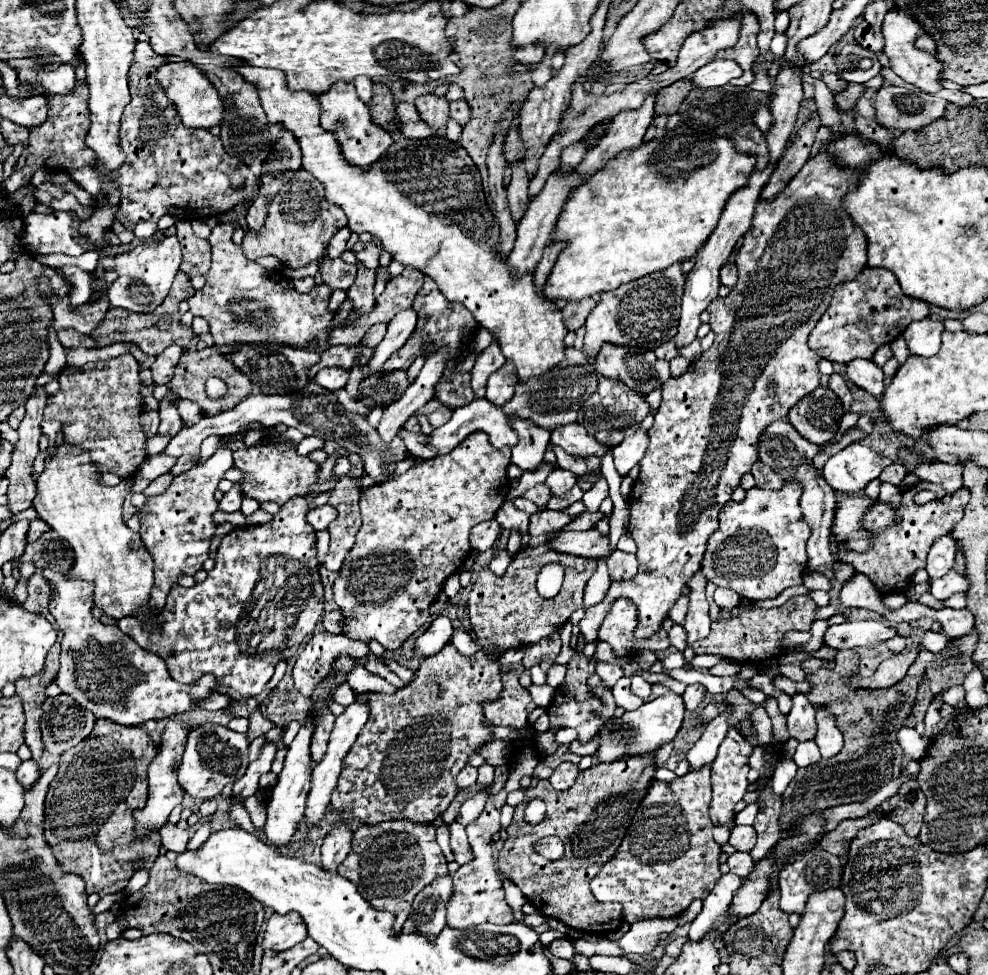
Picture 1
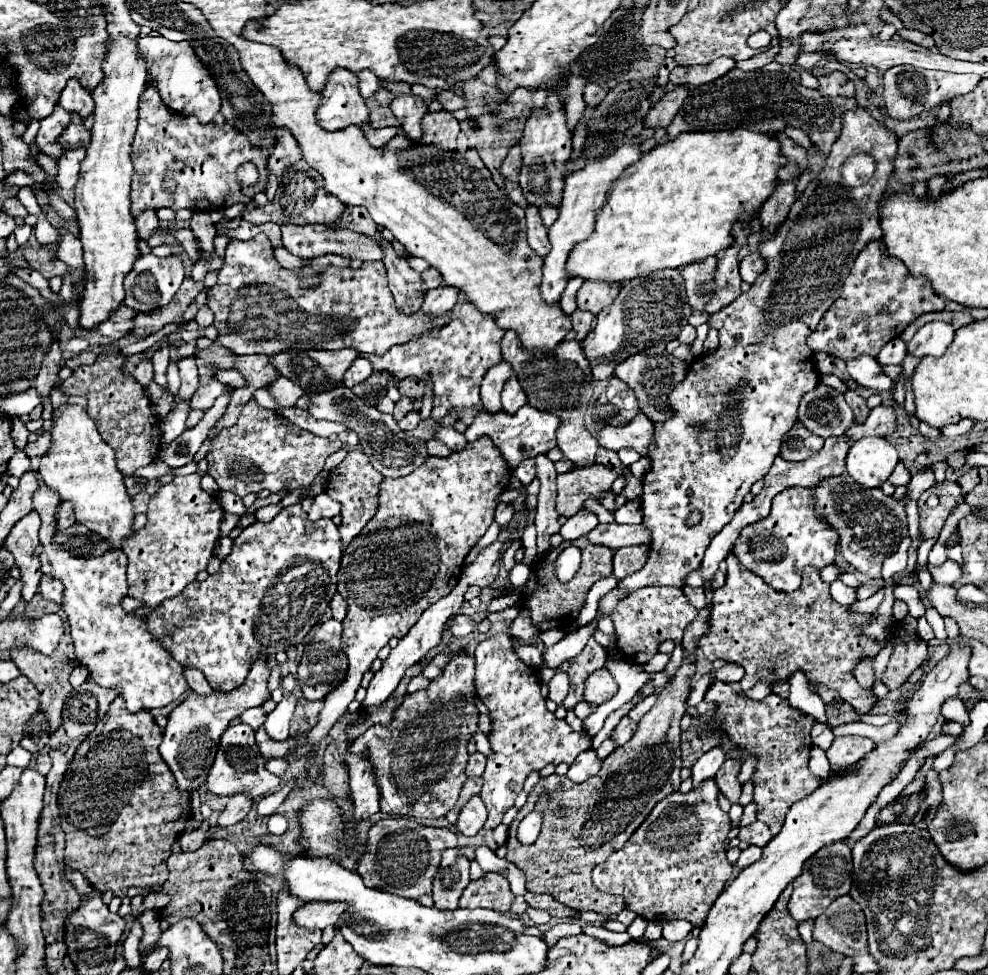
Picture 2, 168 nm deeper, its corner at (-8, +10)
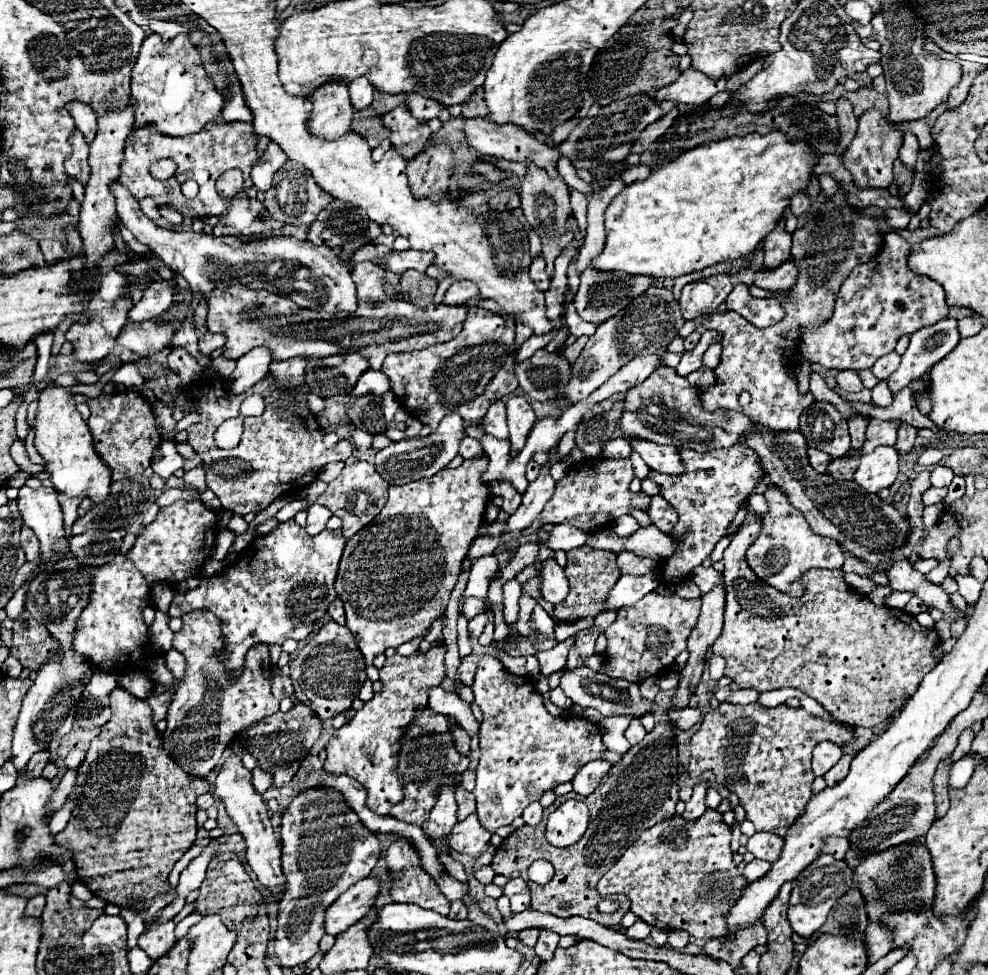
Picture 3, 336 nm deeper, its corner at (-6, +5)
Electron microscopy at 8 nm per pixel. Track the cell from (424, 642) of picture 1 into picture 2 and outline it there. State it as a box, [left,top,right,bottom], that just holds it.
[450,614,474,636]

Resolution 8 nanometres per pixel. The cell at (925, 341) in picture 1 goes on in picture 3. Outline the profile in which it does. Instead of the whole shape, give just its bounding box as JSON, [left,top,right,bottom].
[888,317,960,393]

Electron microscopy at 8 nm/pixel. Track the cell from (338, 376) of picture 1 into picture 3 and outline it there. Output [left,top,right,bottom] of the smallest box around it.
[354,371,390,397]

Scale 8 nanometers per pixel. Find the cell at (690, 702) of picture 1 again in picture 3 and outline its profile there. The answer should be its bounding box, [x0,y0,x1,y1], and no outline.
[688,701,852,837]

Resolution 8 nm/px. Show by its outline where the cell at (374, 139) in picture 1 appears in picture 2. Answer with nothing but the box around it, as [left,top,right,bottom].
[316,68,402,148]

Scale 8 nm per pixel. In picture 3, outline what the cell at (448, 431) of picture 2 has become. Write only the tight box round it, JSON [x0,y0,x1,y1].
[458,437,484,459]

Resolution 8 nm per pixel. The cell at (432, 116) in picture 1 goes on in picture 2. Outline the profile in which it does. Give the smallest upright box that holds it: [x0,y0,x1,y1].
[422,112,460,152]

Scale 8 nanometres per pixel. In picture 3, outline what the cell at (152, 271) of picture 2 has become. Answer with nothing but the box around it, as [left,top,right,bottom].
[128,279,174,321]

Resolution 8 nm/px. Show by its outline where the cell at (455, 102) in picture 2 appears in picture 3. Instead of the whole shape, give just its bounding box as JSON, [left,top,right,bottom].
[406,95,448,121]

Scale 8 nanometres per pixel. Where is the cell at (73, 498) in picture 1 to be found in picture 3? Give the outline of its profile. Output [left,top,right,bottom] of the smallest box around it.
[34,383,110,505]

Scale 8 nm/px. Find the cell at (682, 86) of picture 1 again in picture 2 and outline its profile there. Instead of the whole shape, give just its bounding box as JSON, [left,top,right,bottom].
[644,86,688,128]

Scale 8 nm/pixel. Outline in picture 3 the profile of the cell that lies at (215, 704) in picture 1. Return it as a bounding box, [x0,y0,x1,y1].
[166,649,186,681]

